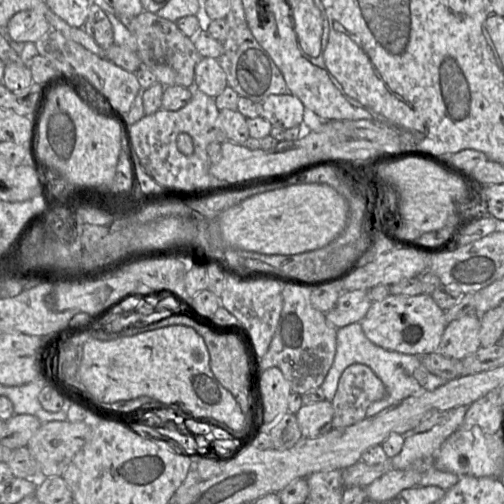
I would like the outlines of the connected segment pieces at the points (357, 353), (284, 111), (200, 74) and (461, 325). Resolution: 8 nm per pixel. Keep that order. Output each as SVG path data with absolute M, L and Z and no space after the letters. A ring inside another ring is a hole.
M357 322L337 329L334 361L320 386L328 401L334 398L342 372L354 363L365 364L370 367L386 388L386 395L368 407L366 417L372 417L409 396L432 391L448 381L427 371L421 363L420 356L387 350L374 344L365 335L360 322Z
M291 93L270 95L262 102L262 117L272 126L284 130L302 126L305 121L305 106Z
M202 58L195 66L194 87L209 97L216 98L228 86L218 59Z
M469 313L447 324L437 352L461 360L481 347L480 315Z

